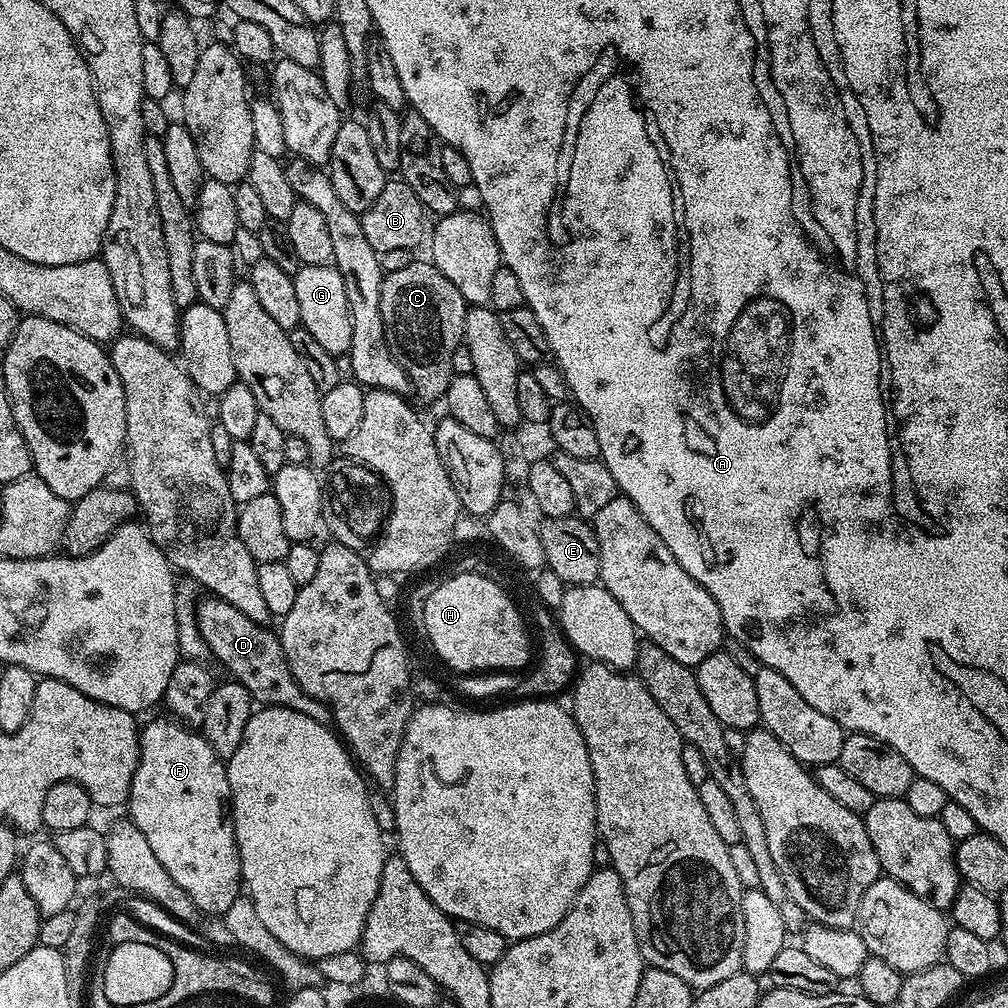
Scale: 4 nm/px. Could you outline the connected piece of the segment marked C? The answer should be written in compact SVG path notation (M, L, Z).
M413 259L410 266L402 266L402 270L394 270L385 275L382 282L380 313L388 349L394 354L404 373L412 379L413 389L417 393L420 391L428 400L439 401L448 391L454 375L452 359L454 350L464 339L464 319L469 305L464 303L462 294L458 294L454 282L450 282L450 278L446 278L436 269L435 264L424 260Z

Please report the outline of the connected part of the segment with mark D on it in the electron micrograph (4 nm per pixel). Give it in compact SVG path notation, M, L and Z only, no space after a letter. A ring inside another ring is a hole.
M211 594L195 605L196 625L206 642L209 653L220 664L228 667L228 672L235 683L246 686L257 705L270 708L289 708L298 710L298 714L306 714L306 718L314 718L319 724L332 724L332 711L328 705L315 700L310 694L298 686L294 674L290 674L284 651L280 645L280 637L271 627L254 622L254 618L246 618L238 606L230 606L222 598Z

